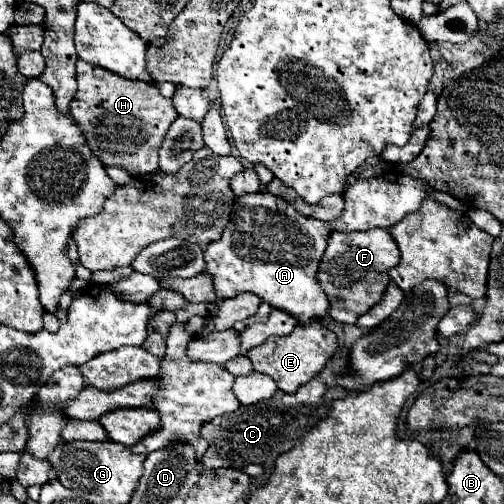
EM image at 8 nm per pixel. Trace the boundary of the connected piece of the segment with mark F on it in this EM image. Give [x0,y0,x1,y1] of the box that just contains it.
[320,228,400,324]

